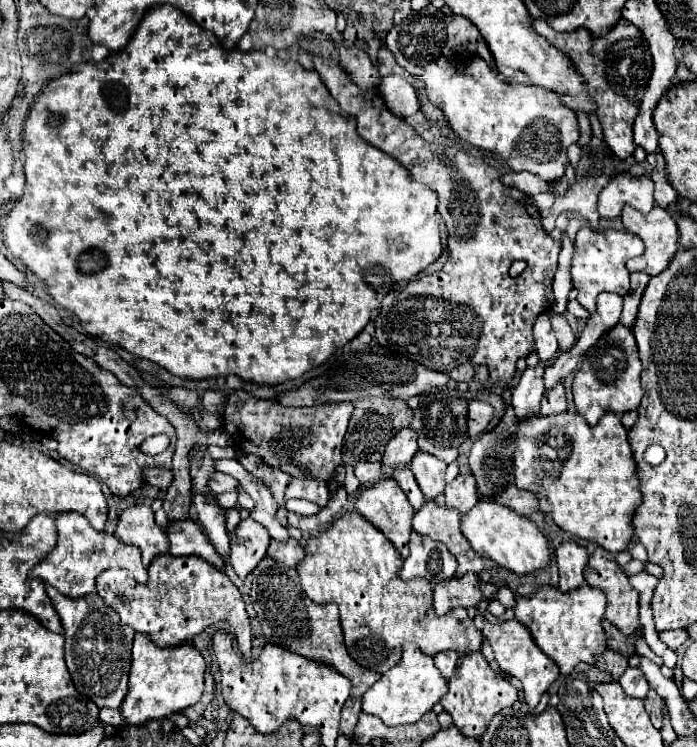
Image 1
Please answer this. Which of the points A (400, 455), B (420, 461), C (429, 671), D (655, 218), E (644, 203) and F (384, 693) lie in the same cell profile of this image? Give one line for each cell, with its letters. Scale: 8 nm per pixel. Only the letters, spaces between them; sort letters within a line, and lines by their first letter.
A
B
C F
D
E

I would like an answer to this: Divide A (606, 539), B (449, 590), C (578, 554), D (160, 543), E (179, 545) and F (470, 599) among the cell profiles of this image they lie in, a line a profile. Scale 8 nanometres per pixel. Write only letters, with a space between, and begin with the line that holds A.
A
B F
C
D
E

